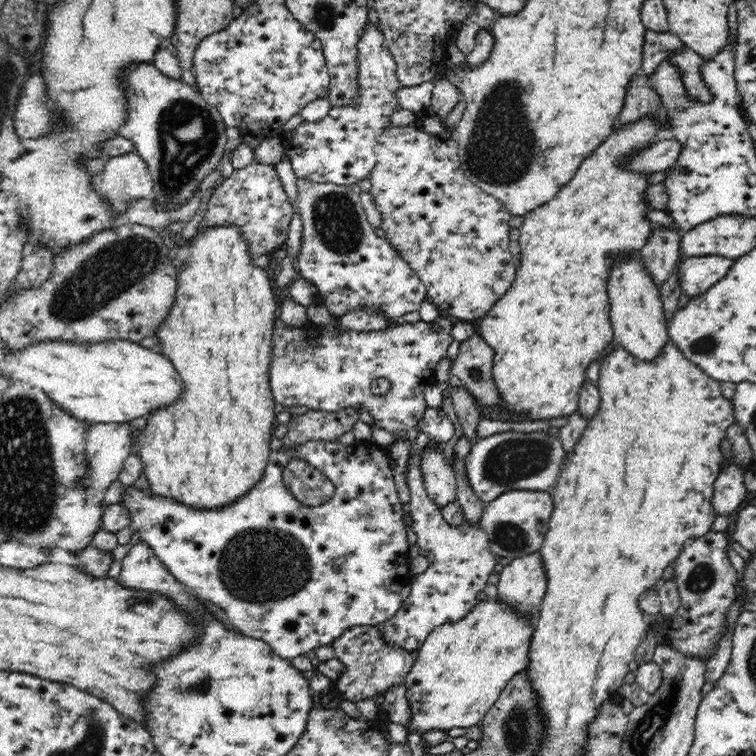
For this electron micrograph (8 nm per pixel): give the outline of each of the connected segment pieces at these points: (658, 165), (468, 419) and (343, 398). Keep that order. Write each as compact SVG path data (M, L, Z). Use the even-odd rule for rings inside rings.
M675 138L656 141L653 145L634 155L627 168L634 172L660 172L673 168L681 155L681 144Z
M443 385L451 398L453 409L461 425L461 431L472 444L477 442L476 427L480 422L479 408L472 395L463 386Z
M440 313L440 315L432 322L425 322L420 319L414 323L394 323L392 326L388 326L388 328L384 328L383 331L372 330L369 334L362 334L358 331L344 331L343 333L336 335L334 328L336 328L335 322L337 320L338 318L333 316L333 323L325 328L310 323L300 328L286 327L279 318L276 320L273 330L272 362L271 367L269 368L269 385L273 396L272 399L276 404L282 404L283 406L305 406L308 411L317 410L329 413L348 408L352 405L362 406L364 410L368 410L373 418L373 422L378 427L383 428L385 431L394 435L394 443L408 442L411 443L413 447L416 443L417 437L422 433L422 431L420 431L420 419L424 416L424 411L429 407L424 399L424 390L426 390L426 386L430 386L436 382L435 368L438 362L447 356L449 344L454 341L451 331L454 324L456 324L456 320ZM376 378L386 378L386 380L389 380L392 389L384 395L374 395L374 393L370 391L370 384L372 380L376 380Z

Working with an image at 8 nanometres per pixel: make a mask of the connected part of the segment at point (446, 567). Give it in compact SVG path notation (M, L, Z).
M429 440L420 450L409 454L406 480L410 488L409 516L411 528L416 533L419 554L428 560L430 568L415 575L411 582L410 595L392 618L379 624L379 629L386 640L406 650L416 650L426 637L441 624L455 623L462 620L478 604L478 593L488 584L498 563L498 557L490 550L488 539L481 527L472 527L464 522L459 527L452 527L444 520L440 508L430 500L423 481L422 456L426 450L443 452L444 444Z

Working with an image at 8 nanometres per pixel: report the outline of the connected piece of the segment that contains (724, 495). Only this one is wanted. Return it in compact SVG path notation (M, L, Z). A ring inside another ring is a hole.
M730 464L728 470L718 475L716 480L714 480L711 499L714 518L727 516L744 503L744 498L748 496L748 492L746 492L742 481L743 470L743 468Z

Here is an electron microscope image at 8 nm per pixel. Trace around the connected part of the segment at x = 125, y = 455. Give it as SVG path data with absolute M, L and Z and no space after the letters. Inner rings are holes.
M94 424L88 428L86 438L85 460L87 463L89 484L85 488L91 488L105 494L124 467L126 460L135 452L135 443L130 434L128 424Z

